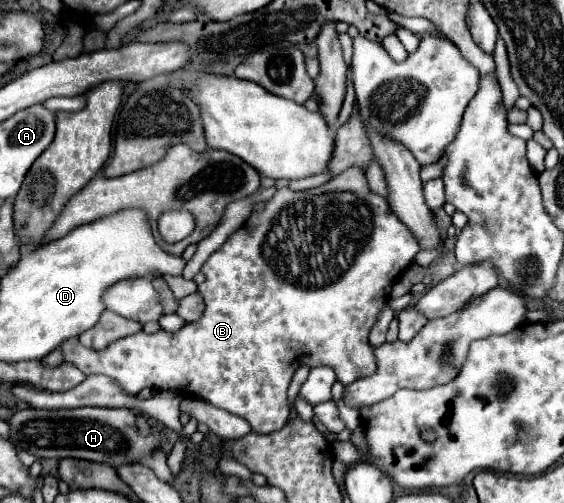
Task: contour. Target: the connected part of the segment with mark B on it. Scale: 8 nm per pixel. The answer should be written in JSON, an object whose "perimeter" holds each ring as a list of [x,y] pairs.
{"perimeter":[[[348,168],[340,176],[328,180],[326,184],[322,184],[318,188],[306,190],[306,192],[292,192],[288,188],[280,188],[274,194],[274,198],[268,200],[264,212],[250,214],[250,218],[244,222],[244,226],[238,228],[232,236],[228,236],[228,240],[220,246],[220,250],[210,254],[210,258],[202,264],[202,272],[206,274],[206,280],[198,286],[198,292],[204,296],[204,302],[206,302],[206,310],[200,316],[200,320],[184,322],[184,326],[178,332],[166,332],[162,328],[158,332],[154,332],[154,334],[138,332],[138,334],[120,338],[120,340],[108,344],[102,350],[86,348],[86,346],[80,344],[78,338],[70,338],[64,344],[60,344],[60,352],[64,356],[64,362],[74,364],[86,376],[90,376],[90,374],[104,374],[108,378],[114,378],[120,384],[120,388],[126,394],[130,394],[130,396],[136,396],[144,388],[176,390],[176,392],[182,392],[184,396],[186,396],[186,392],[190,396],[198,394],[202,400],[210,402],[212,406],[228,410],[228,412],[244,418],[252,426],[252,432],[256,432],[256,434],[270,434],[270,432],[280,430],[288,422],[290,408],[288,408],[286,390],[288,390],[288,384],[290,384],[290,380],[292,380],[292,376],[294,376],[294,372],[296,372],[296,368],[300,364],[308,364],[310,368],[316,366],[316,364],[328,364],[328,366],[332,366],[336,370],[336,376],[338,376],[338,380],[344,386],[356,382],[358,378],[372,376],[376,372],[376,358],[374,358],[372,346],[368,344],[368,332],[372,330],[372,326],[376,324],[384,304],[388,302],[388,294],[384,294],[384,288],[398,280],[398,274],[412,264],[412,258],[416,256],[418,250],[420,250],[420,246],[418,246],[416,238],[398,220],[398,216],[390,210],[388,202],[382,196],[370,192],[368,182],[364,178],[364,172],[360,168]]]}

